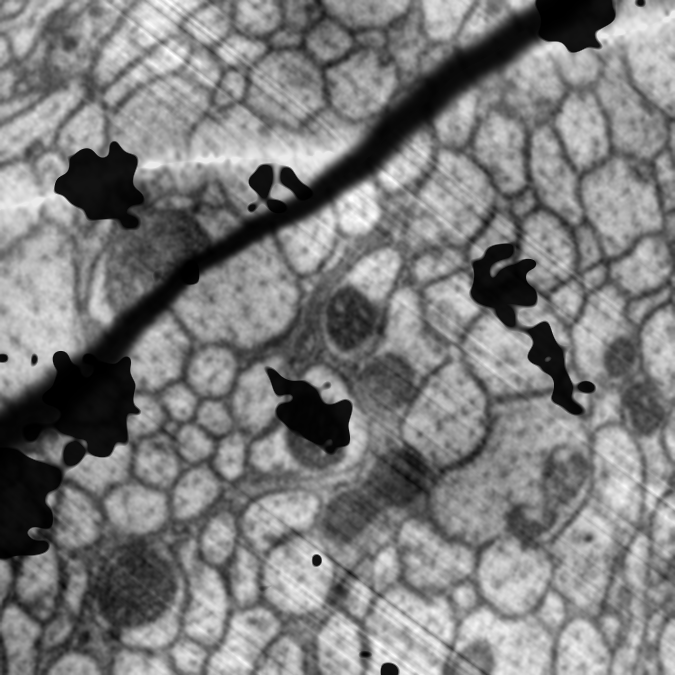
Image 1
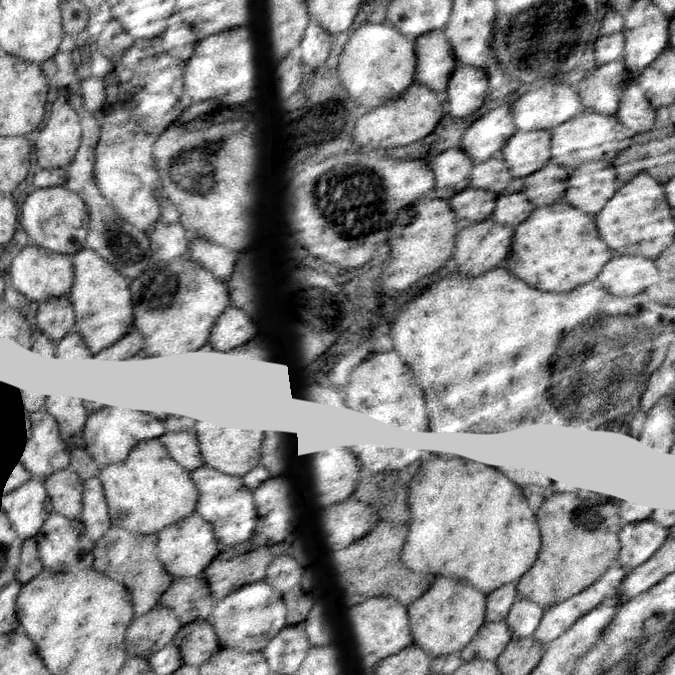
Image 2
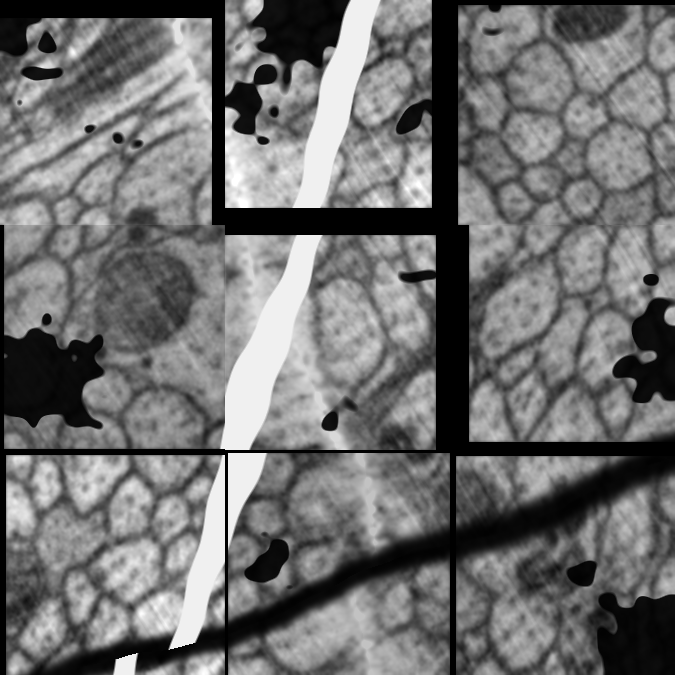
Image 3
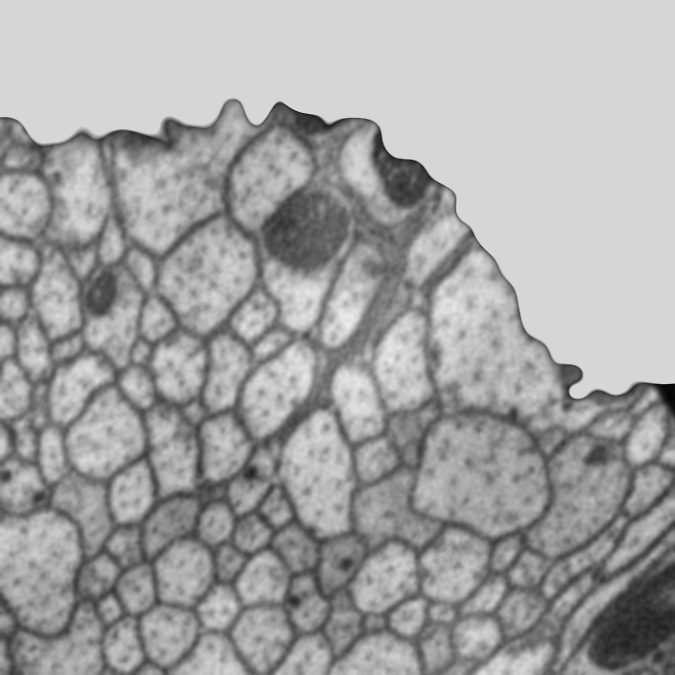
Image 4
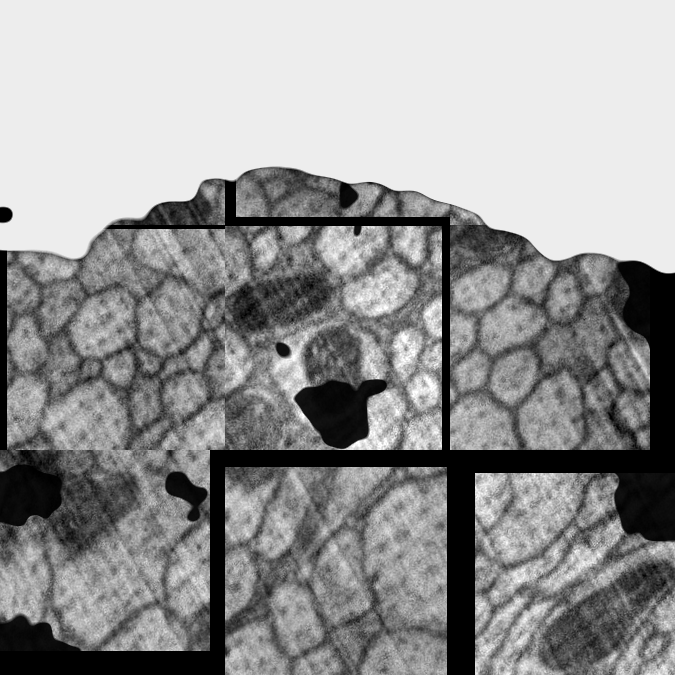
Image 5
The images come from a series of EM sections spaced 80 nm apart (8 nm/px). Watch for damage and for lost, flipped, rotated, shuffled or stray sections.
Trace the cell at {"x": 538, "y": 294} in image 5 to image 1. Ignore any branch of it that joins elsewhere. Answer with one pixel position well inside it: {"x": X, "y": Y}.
{"x": 80, "y": 523}

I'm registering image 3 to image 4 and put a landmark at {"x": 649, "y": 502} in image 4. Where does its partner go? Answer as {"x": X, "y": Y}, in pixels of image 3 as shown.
{"x": 107, "y": 162}

